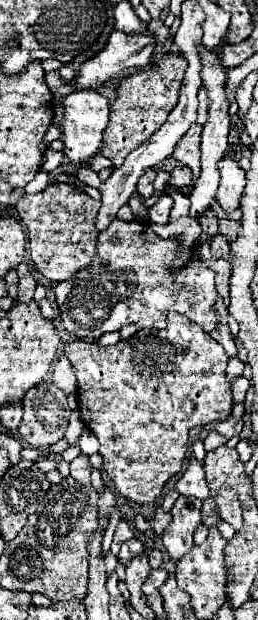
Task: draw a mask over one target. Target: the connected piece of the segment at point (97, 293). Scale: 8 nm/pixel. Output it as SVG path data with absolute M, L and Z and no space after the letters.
M116 218L98 236L98 252L90 266L54 290L64 328L78 338L96 340L106 332L120 332L126 324L162 330L166 314L178 312L210 334L220 324L214 310L216 274L200 260L198 244L180 252L180 236L162 240L148 224Z

